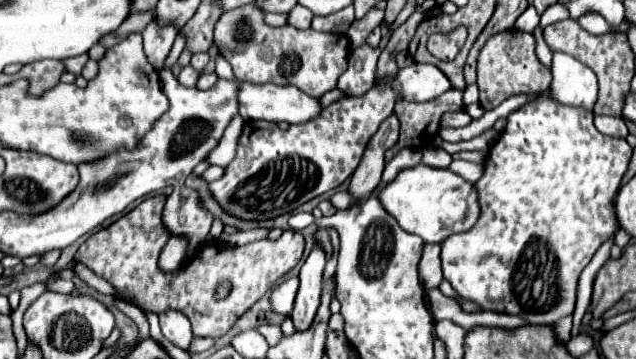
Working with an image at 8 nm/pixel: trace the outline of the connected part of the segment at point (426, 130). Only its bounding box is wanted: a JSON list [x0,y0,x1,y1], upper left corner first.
[385,89,463,161]

